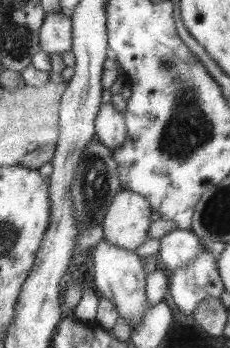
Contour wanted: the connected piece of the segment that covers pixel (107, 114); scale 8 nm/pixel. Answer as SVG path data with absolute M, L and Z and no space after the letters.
M111 102L102 103L94 123L94 132L96 133L95 139L99 143L110 150L115 150L117 146L123 143L127 133L124 113L117 111Z

